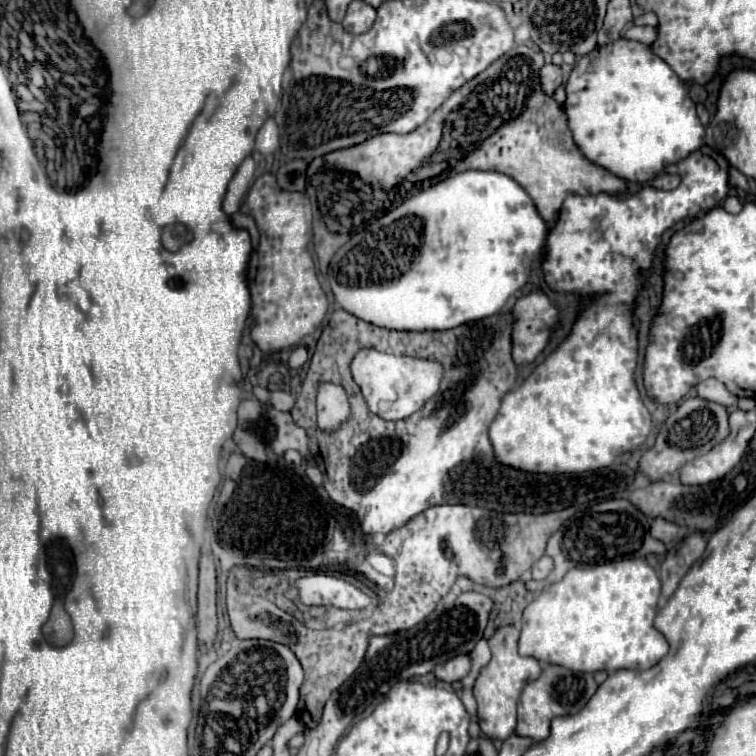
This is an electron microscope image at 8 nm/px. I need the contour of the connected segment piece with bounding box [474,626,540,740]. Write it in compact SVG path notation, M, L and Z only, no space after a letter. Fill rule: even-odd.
M504 626L496 632L500 634L494 634L488 640L488 646L492 648L492 660L480 670L480 676L474 684L474 698L478 702L478 724L482 732L492 740L506 740L516 726L516 704L520 692L526 682L540 676L540 666L536 658L526 658L518 654L518 628Z

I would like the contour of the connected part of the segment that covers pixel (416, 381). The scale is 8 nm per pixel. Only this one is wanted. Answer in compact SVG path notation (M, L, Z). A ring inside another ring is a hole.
M360 350L352 360L352 376L360 386L368 408L384 420L402 420L420 410L438 392L442 366L410 356L394 356L378 350Z

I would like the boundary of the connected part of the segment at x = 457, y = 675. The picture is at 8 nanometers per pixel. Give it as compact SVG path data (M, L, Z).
M456 656L454 660L448 660L446 664L440 664L436 668L436 680L440 682L456 682L462 680L470 672L470 656Z

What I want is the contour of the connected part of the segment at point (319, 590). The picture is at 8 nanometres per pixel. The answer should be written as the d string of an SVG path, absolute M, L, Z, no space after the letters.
M310 571L308 576L296 582L300 598L304 604L326 604L336 608L366 608L372 598L364 594L350 574L330 574L330 572Z

